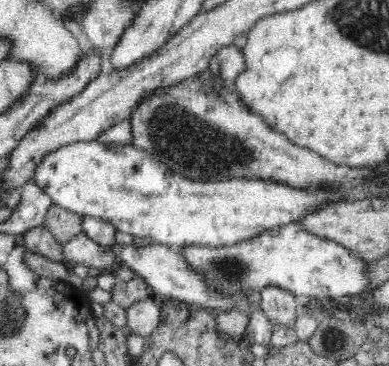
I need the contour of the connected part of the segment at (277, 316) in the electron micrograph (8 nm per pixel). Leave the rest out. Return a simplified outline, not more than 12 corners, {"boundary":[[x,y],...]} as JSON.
{"boundary":[[268,285],[260,309],[272,324],[295,326],[299,298]]}

